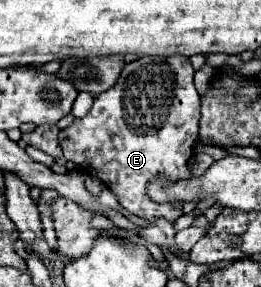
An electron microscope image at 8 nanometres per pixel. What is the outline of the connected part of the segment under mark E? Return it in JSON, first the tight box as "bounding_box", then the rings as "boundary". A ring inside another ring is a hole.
{"bounding_box":[59,56,199,222],"boundary":[[[141,56],[135,62],[127,62],[117,78],[115,86],[99,94],[93,102],[93,108],[83,116],[75,118],[69,128],[59,132],[59,144],[63,148],[63,156],[77,166],[81,166],[87,174],[97,176],[105,186],[119,196],[119,202],[125,210],[135,216],[153,220],[153,216],[163,216],[175,222],[183,216],[181,206],[171,204],[155,204],[147,200],[147,180],[151,176],[167,176],[169,180],[187,178],[189,168],[187,162],[193,156],[193,146],[197,144],[197,130],[199,130],[199,94],[193,86],[193,66],[187,56]]]}

